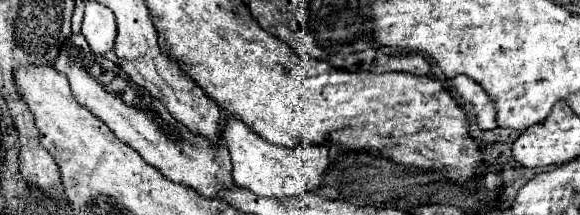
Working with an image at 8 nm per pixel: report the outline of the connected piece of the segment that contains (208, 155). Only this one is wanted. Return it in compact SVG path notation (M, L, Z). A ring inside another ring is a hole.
M71 34L65 40L53 66L69 78L75 100L89 108L121 142L135 148L141 158L155 166L165 178L177 184L181 182L205 198L221 198L219 192L223 192L223 188L235 188L227 148L211 148L211 142L203 140L203 136L191 136L191 132L187 132L187 128L183 128L183 124L179 124L179 120L175 120L171 112L159 104L159 100L151 98L143 86L133 86L125 72L121 76L121 68L117 64L91 54L83 34Z

